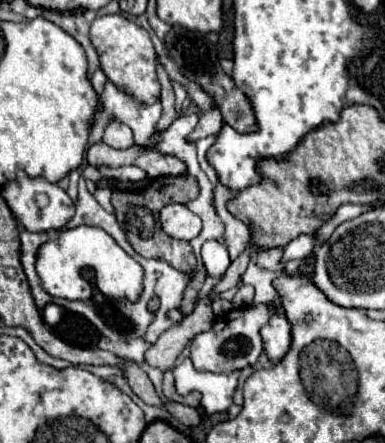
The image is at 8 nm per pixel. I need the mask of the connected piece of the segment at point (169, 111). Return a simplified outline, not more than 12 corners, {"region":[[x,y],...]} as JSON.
{"region":[[157,65],[161,81],[163,115],[159,129],[165,129],[175,119],[175,97],[165,69]]}

